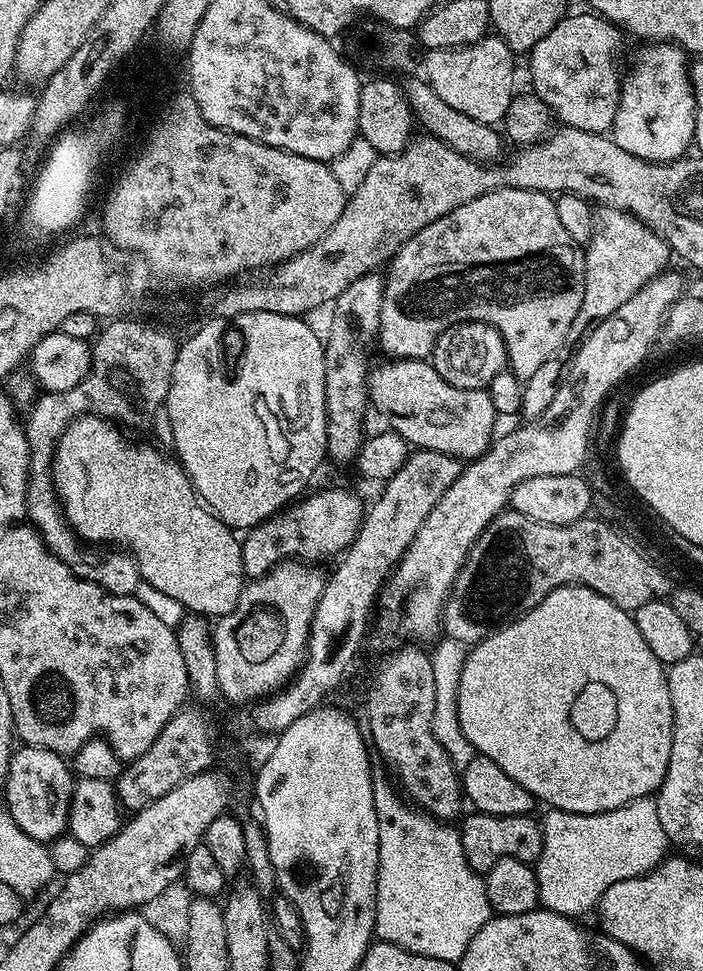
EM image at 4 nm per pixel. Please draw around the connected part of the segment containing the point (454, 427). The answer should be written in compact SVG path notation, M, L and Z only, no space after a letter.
M427 359L385 361L371 369L368 390L375 411L377 408L388 419L391 431L417 449L442 452L464 462L475 460L491 448L498 432L498 413L485 389L450 386Z

